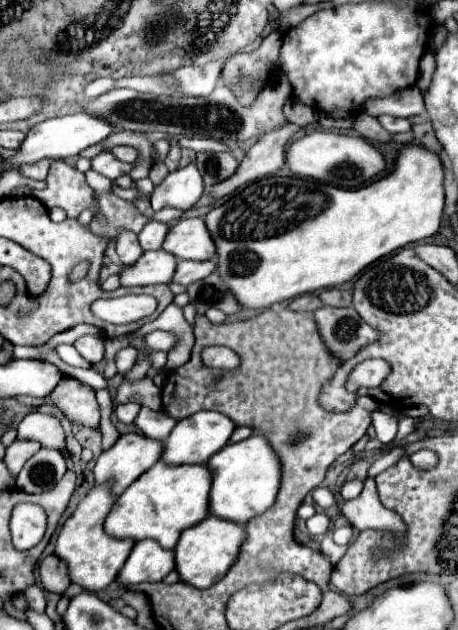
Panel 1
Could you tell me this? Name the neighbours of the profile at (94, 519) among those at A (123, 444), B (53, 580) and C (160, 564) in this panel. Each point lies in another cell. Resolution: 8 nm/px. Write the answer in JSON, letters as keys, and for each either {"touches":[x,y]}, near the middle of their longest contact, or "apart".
{"A":{"touches":[109,488]},"B":{"touches":[65,565]},"C":{"touches":[124,563]}}

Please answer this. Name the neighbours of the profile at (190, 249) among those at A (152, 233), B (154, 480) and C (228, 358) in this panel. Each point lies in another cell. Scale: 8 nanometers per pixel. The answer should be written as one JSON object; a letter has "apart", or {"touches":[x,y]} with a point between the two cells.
{"A":{"touches":[165,236]},"B":"apart","C":"apart"}

